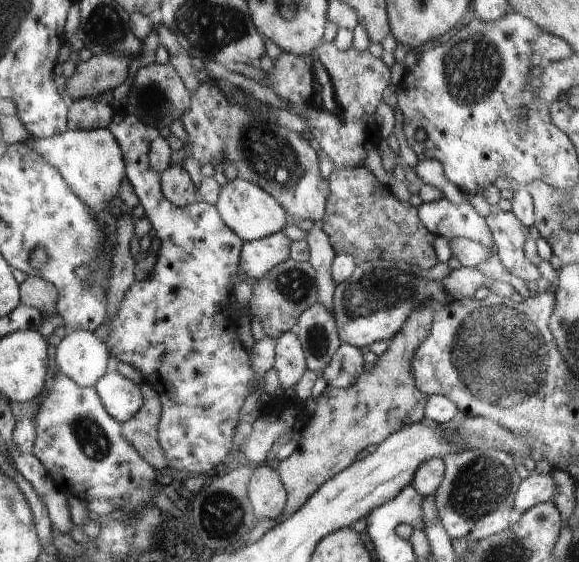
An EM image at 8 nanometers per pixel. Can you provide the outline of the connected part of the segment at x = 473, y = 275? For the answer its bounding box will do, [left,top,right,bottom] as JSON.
[442,266,493,300]

